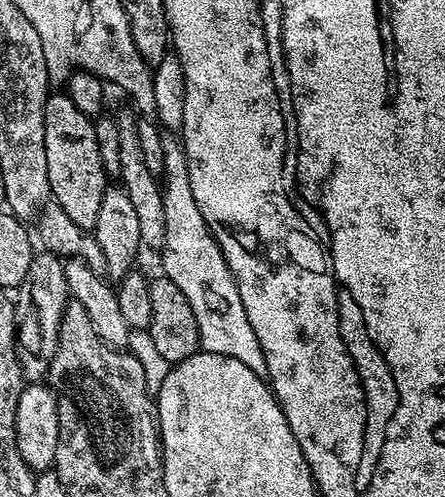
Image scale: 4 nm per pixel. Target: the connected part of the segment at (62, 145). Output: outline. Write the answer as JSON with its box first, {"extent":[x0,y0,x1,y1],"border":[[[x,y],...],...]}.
{"extent":[45,92,107,231],"border":[[[50,92],[45,104],[45,146],[47,147],[47,179],[52,200],[76,225],[86,231],[95,227],[95,219],[99,219],[99,207],[103,203],[103,191],[107,184],[107,174],[103,167],[103,159],[99,155],[99,139],[95,135],[94,118],[88,117],[75,103],[71,103],[68,92]]]}

